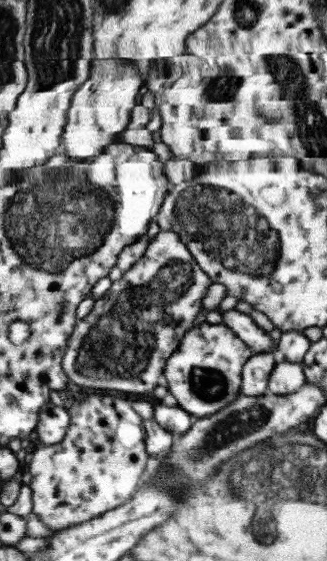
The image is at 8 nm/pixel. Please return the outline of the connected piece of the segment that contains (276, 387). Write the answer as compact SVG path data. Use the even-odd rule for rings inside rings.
M283 361L275 366L268 385L269 393L287 395L298 392L307 382L303 364Z

